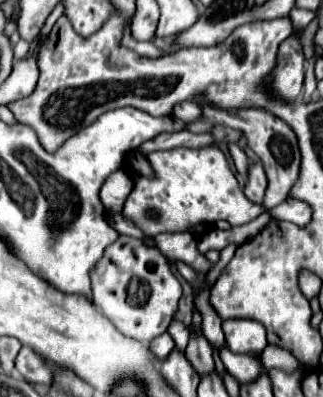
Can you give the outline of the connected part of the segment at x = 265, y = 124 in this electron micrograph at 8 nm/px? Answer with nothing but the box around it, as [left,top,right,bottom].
[187,106,299,210]

